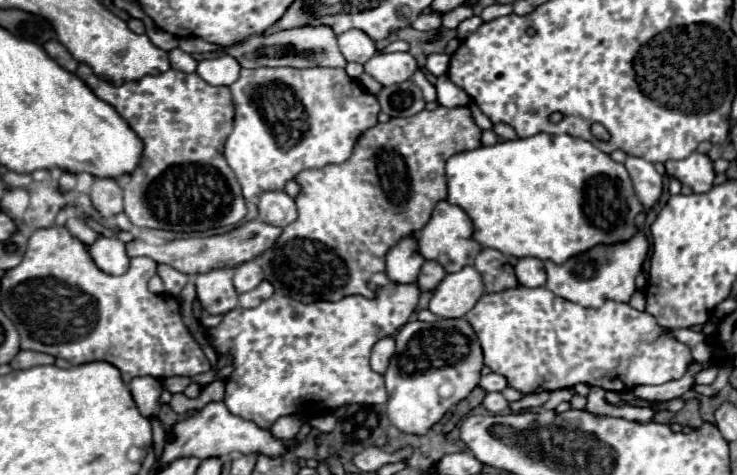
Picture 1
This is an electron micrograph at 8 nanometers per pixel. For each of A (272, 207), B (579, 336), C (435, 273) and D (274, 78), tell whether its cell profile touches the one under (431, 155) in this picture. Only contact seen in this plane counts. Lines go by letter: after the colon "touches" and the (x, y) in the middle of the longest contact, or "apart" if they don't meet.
A: touches (296, 216)
B: apart
C: apart
D: touches (337, 163)

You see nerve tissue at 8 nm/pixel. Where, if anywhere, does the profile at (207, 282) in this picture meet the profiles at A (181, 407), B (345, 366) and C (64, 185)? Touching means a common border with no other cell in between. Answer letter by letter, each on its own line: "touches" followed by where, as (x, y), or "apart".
A: apart
B: touches (229, 311)
C: apart

